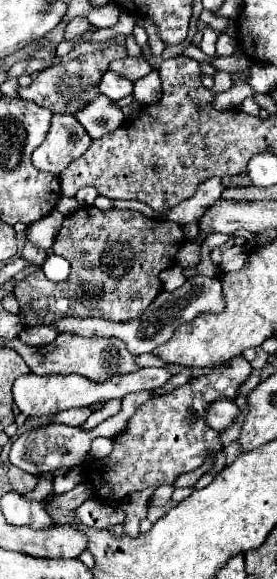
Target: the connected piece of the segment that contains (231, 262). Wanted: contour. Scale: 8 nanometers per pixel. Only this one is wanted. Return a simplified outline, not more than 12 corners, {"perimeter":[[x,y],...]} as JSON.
{"perimeter":[[233,245],[221,253],[221,269],[237,271],[247,253]]}

